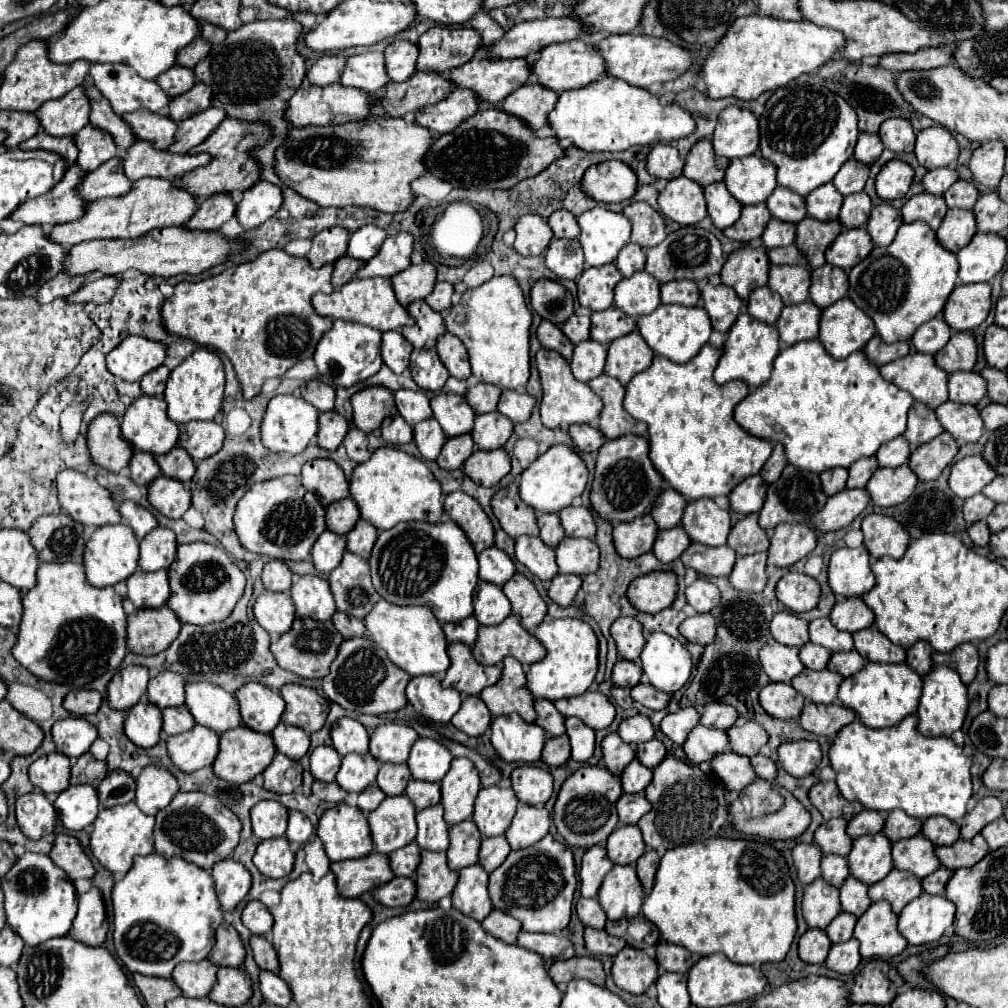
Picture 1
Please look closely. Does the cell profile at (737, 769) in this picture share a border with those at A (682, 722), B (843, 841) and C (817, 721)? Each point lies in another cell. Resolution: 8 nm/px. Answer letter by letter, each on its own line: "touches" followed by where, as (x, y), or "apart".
A: apart
B: apart
C: apart

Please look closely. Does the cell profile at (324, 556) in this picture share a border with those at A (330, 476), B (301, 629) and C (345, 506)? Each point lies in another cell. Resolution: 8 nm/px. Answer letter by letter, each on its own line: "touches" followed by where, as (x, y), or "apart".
A: apart
B: apart
C: touches (336, 532)

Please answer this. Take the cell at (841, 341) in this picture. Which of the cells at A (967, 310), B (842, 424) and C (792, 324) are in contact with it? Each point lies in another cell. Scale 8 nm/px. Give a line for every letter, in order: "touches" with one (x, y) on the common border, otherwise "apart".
A: apart
B: touches (832, 355)
C: touches (818, 323)

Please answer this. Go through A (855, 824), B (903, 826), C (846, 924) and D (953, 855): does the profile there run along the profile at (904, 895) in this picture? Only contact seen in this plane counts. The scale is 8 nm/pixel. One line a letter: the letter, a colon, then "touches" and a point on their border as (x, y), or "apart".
A: apart
B: apart
C: apart
D: apart

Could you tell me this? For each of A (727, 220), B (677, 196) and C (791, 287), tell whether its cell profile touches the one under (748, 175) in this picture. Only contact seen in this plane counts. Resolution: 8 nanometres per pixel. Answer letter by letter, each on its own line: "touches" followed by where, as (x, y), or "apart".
A: touches (731, 194)
B: apart
C: apart

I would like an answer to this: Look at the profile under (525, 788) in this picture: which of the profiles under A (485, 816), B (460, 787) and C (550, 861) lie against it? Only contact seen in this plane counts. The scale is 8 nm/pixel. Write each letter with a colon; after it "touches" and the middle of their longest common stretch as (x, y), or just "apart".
A: touches (515, 793)
B: apart
C: apart

